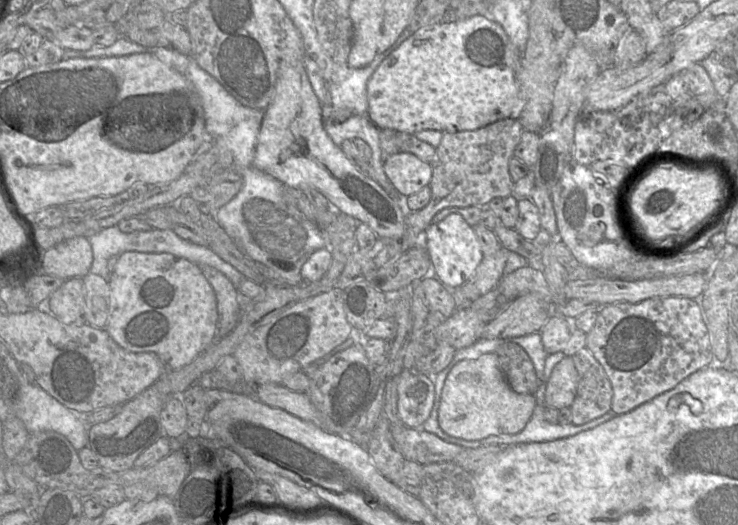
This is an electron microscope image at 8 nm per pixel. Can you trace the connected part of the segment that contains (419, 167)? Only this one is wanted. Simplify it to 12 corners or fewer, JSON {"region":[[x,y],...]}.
{"region":[[411,153],[385,156],[383,169],[406,197],[429,186],[431,164]]}

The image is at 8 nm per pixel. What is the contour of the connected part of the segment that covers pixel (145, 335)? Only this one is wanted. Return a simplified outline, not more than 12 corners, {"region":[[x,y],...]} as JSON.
{"region":[[124,252],[105,331],[175,371],[215,341],[198,264]]}

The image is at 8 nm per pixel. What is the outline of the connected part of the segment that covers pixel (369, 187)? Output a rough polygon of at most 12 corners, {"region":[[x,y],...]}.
{"region":[[283,63],[253,166],[399,239],[406,217],[325,131],[304,63]]}

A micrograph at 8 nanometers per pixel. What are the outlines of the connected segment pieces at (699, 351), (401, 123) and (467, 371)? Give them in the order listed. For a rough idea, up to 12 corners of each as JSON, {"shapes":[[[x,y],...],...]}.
{"shapes":[[[701,296],[601,307],[586,348],[629,413],[714,361]],[[488,16],[426,27],[367,83],[378,129],[519,120],[519,53]],[[496,353],[449,372],[438,422],[449,436],[517,434],[534,394]]]}

